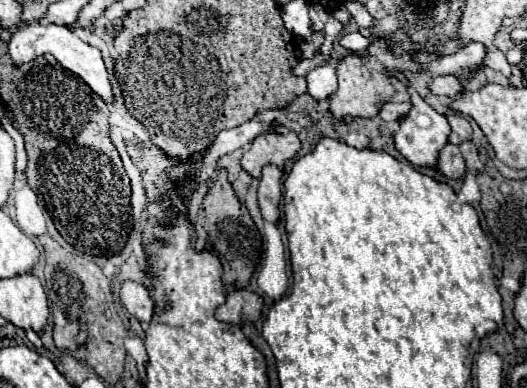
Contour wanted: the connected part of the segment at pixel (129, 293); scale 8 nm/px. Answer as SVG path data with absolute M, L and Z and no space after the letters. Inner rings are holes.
M125 282L121 286L121 302L127 308L131 316L135 316L141 324L149 324L153 316L153 300L149 298L149 292L139 282Z

